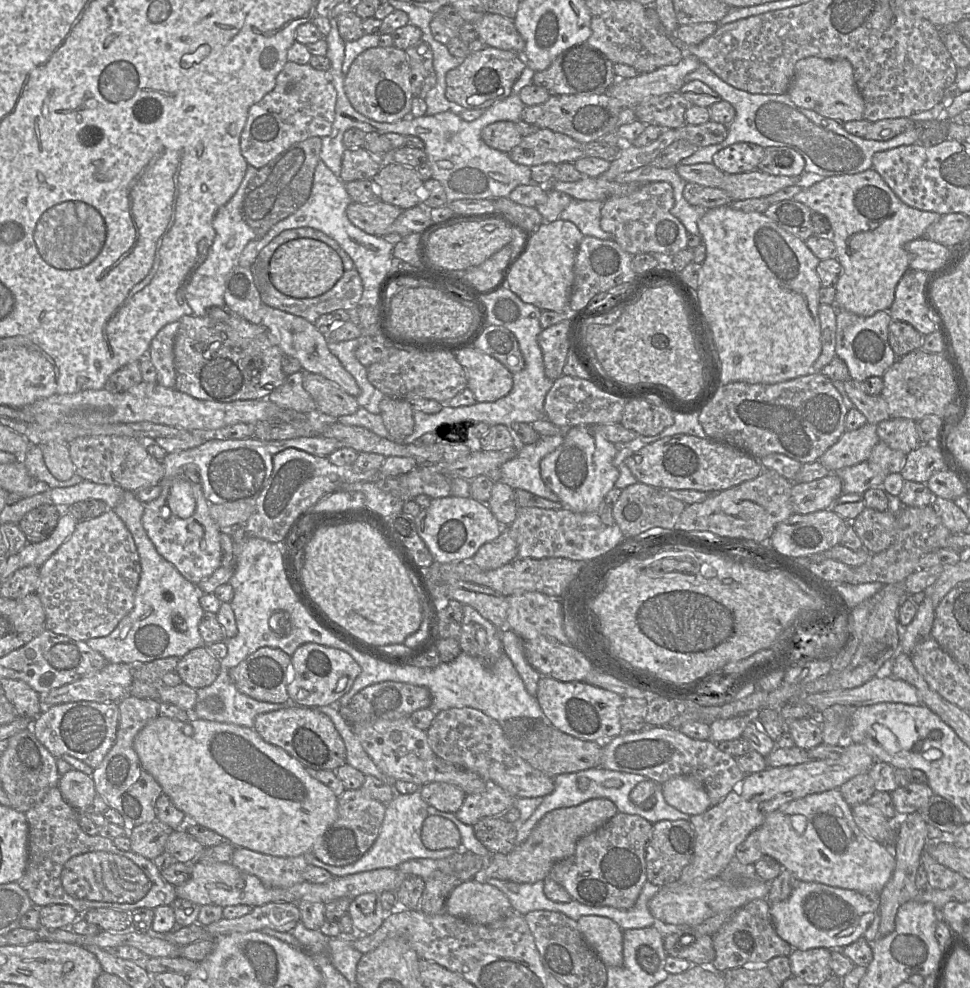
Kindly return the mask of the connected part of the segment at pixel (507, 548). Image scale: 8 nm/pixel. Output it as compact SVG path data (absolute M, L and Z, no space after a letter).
M502 527L501 534L493 541L485 543L473 556L473 562L483 570L494 570L517 558L517 543L510 535L509 527Z

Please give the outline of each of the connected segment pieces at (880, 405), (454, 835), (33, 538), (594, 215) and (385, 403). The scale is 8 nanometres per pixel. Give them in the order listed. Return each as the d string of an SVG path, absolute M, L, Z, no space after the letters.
M852 378L843 382L848 397L866 417L867 422L878 425L880 422L891 418L888 405L881 395L867 394L861 383Z
M429 815L422 824L421 840L430 850L461 848L461 835L450 820Z
M42 504L26 513L18 526L26 536L28 543L40 543L53 533L61 515L62 509L56 505Z
M572 199L565 210L561 212L559 219L574 223L583 236L613 240L613 236L600 227L603 202Z
M384 397L379 408L379 414L389 433L389 440L402 443L414 430L414 410L409 401Z

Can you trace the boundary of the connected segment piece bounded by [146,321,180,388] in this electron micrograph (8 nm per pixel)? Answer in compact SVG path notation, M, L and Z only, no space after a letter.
M180 321L164 326L151 342L148 354L157 370L157 383L166 388L175 388L176 370L174 344Z

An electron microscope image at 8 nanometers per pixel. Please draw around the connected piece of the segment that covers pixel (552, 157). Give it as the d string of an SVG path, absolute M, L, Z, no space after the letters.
M541 128L536 133L524 136L508 154L515 163L528 167L545 163L574 163L586 156L585 144L548 128Z

